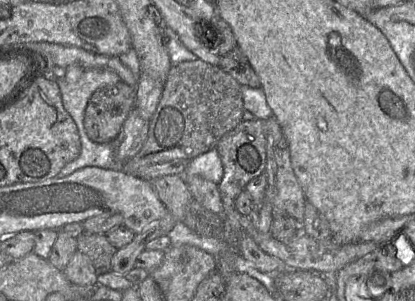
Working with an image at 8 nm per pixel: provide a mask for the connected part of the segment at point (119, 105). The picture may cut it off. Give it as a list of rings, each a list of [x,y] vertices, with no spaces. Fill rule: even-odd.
[[[124,81],[97,89],[90,97],[84,113],[84,128],[97,143],[110,143],[119,134],[136,103],[136,86]]]

